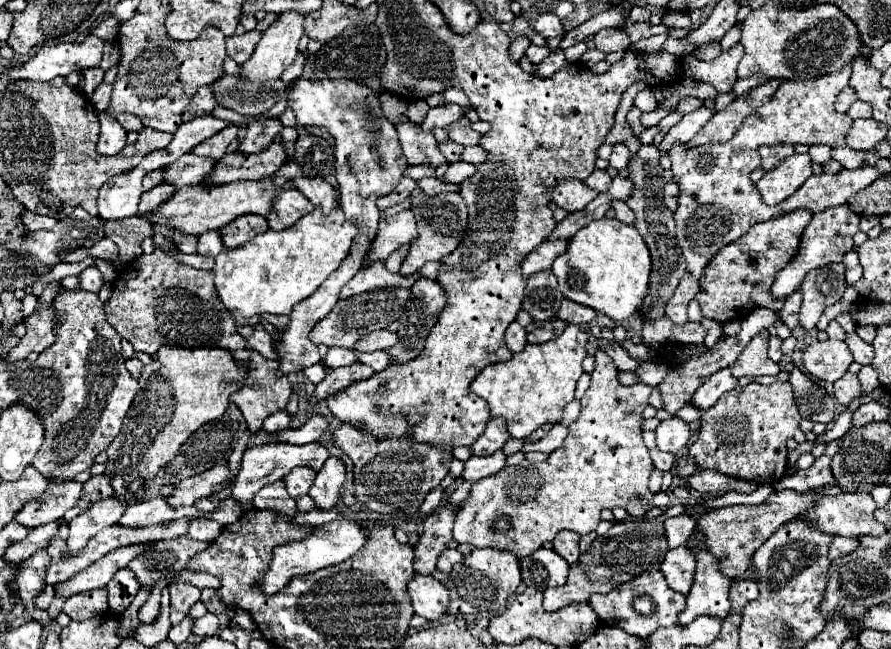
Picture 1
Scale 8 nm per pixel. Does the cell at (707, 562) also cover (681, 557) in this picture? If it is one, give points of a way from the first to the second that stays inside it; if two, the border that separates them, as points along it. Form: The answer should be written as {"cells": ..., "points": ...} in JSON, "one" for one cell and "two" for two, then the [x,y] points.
{"cells":"two","points":[[685,595],[688,595],[690,593],[690,590],[692,589],[697,564],[696,557],[694,556],[694,553],[691,551],[691,548]]}

